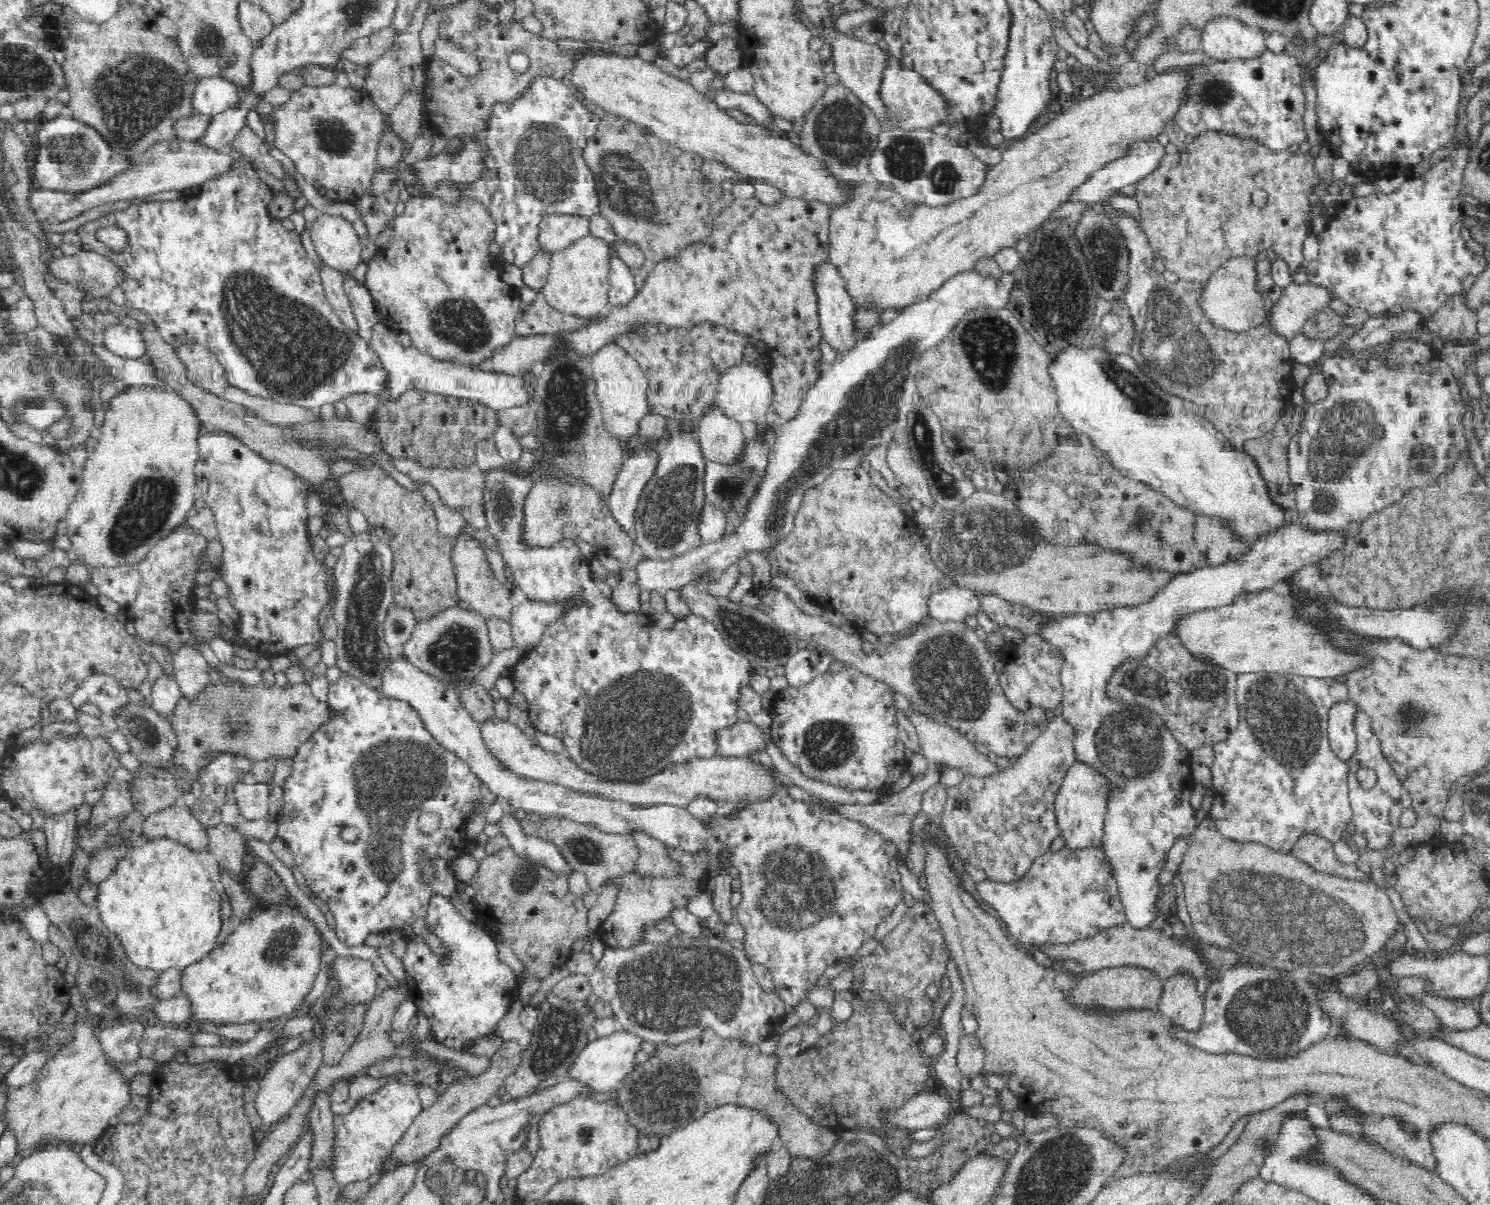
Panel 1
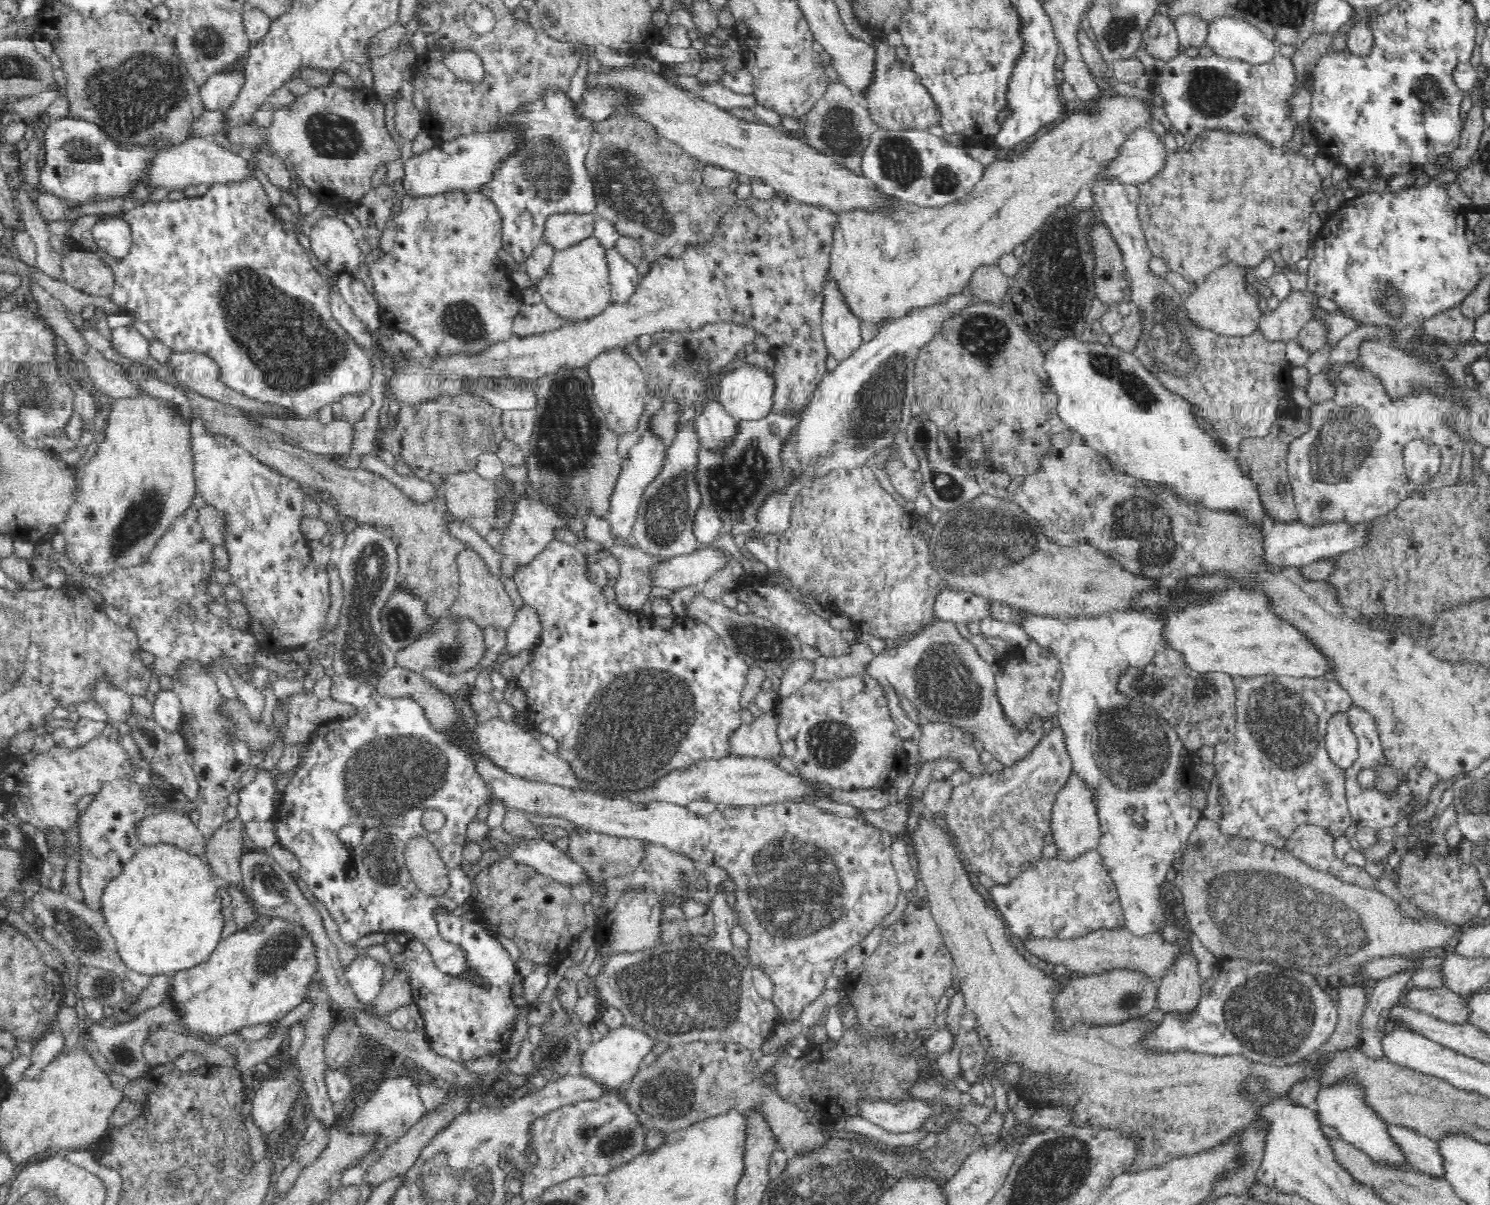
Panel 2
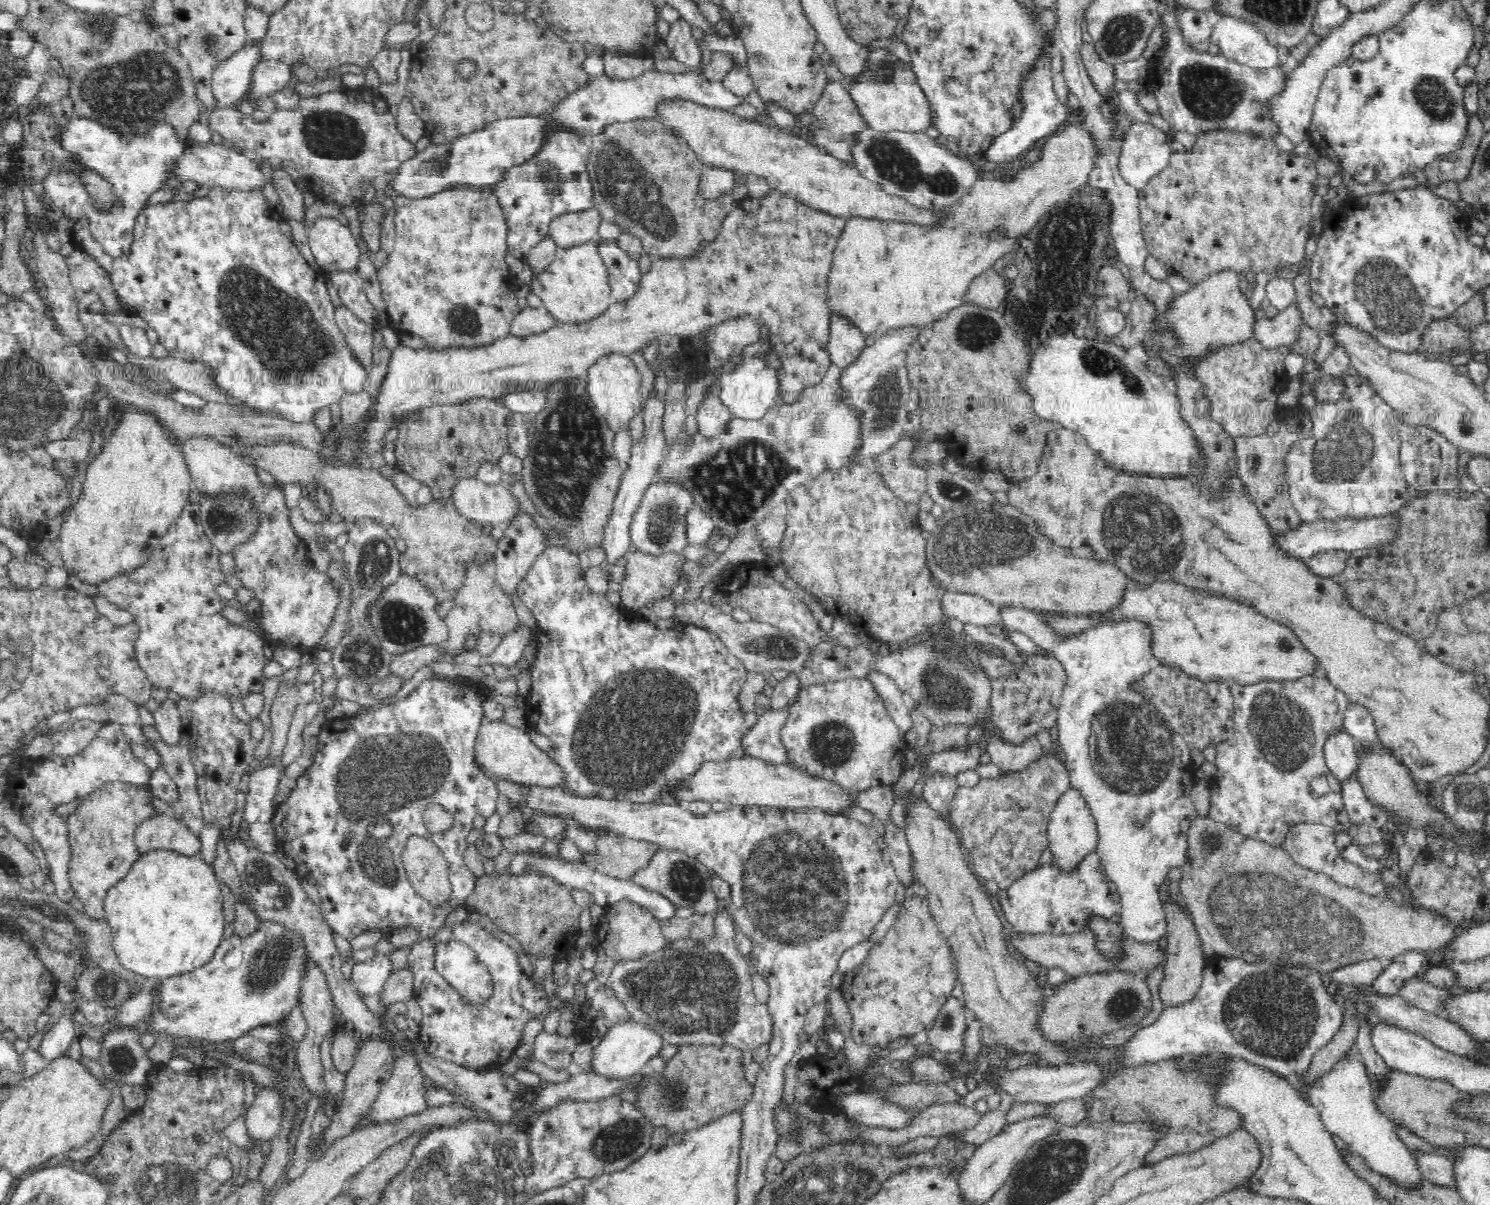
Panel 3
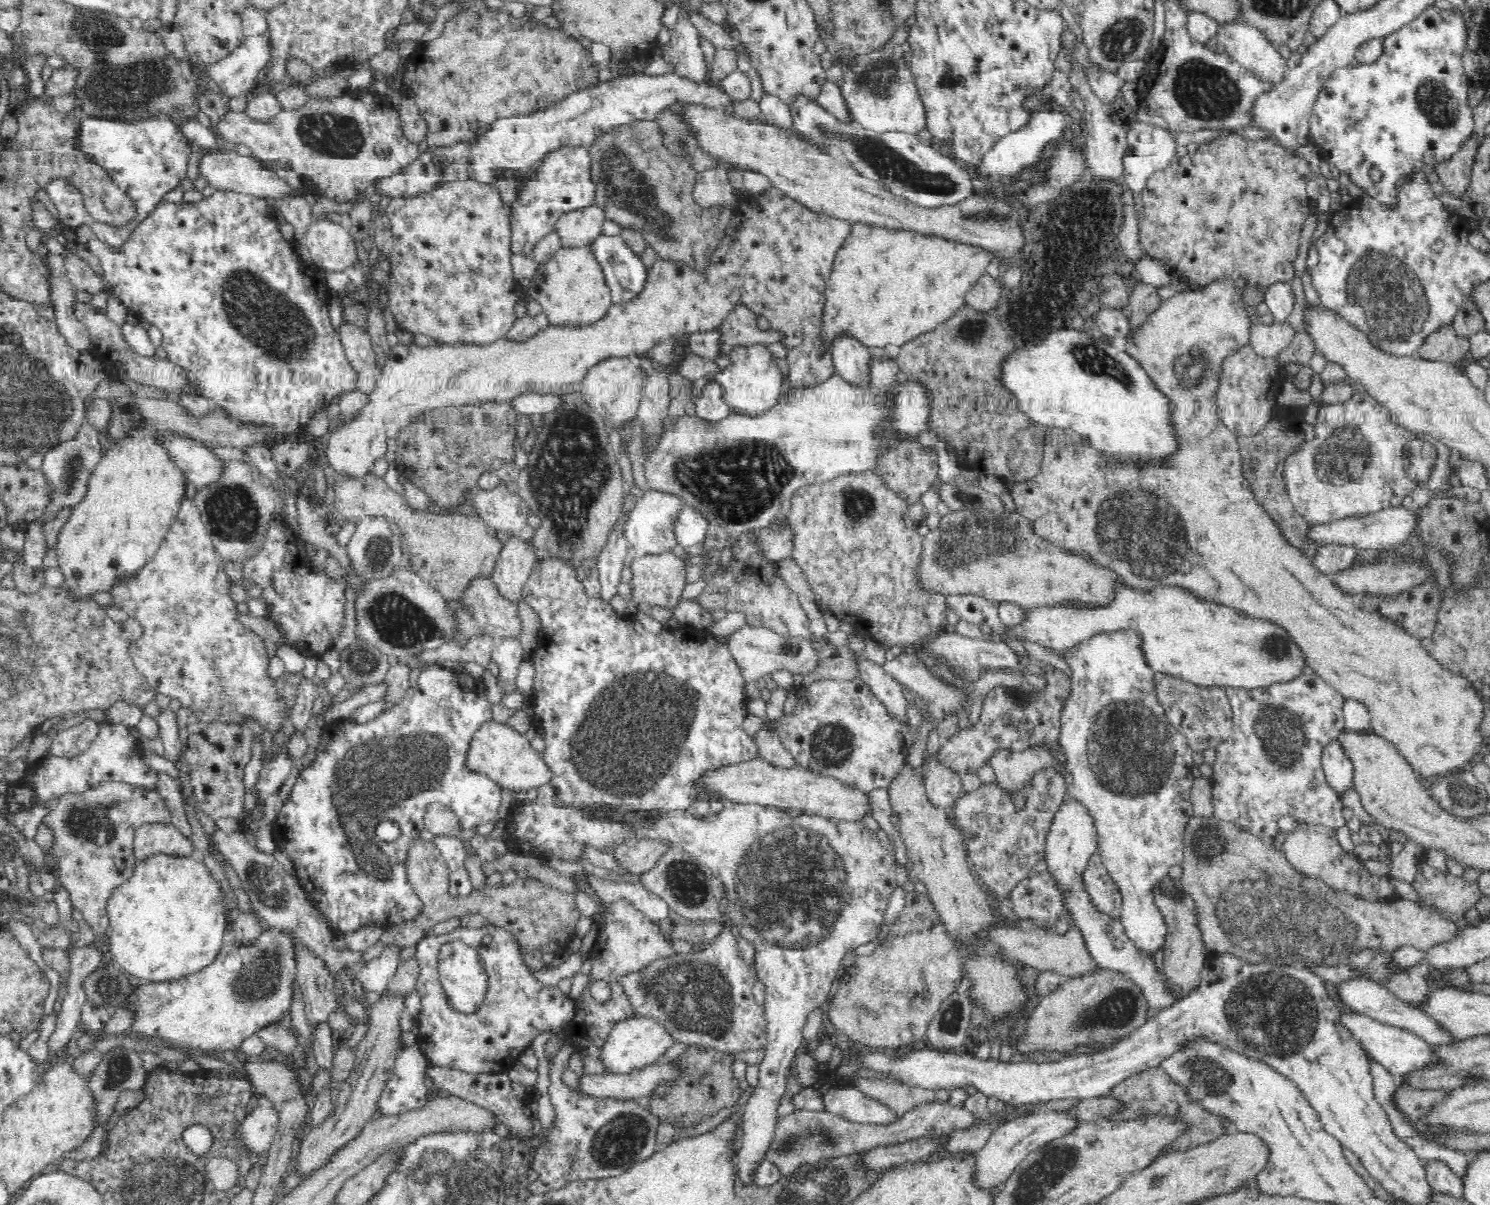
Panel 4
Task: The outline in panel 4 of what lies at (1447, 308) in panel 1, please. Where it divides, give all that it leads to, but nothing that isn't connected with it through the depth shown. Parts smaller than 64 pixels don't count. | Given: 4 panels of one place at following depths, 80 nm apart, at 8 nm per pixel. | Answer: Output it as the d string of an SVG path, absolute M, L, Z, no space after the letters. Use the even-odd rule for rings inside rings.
M1448 323L1440 325L1434 332L1425 336L1417 355L1426 360L1459 364L1468 352L1469 337L1458 335L1453 323Z

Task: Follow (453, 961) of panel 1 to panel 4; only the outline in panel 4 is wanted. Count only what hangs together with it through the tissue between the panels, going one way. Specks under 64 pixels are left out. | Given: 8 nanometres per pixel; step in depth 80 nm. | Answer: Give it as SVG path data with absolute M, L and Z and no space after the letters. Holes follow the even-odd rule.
M492 925L482 928L458 928L454 932L434 936L431 933L424 936L416 946L416 964L418 965L418 980L416 992L420 996L421 1011L417 1016L419 1024L418 1046L425 1057L434 1066L448 1066L458 1068L468 1073L495 1073L508 1071L519 1060L524 1050L531 1046L530 1042L546 1030L558 1031L564 1021L570 1021L576 1013L577 1004L568 996L562 994L558 987L544 985L532 976L530 968L523 961L520 945L516 939L502 929ZM454 940L466 943L468 947L478 951L479 958L490 979L490 989L482 1006L473 1013L465 1013L456 1009L440 982L437 960L442 945Z

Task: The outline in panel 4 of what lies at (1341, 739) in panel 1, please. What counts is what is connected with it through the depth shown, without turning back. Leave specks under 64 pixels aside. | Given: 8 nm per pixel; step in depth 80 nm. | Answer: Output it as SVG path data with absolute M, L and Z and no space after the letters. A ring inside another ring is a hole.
M1332 739L1322 752L1322 768L1330 785L1341 794L1353 784L1354 765L1340 739Z

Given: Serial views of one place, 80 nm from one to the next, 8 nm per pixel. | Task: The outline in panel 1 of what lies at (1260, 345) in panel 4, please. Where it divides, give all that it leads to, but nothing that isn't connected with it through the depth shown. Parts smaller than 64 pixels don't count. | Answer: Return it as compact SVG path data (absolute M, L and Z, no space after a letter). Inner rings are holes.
M1310 281L1290 283L1281 289L1275 305L1269 307L1269 328L1290 340L1303 330L1303 324L1336 298L1334 289Z

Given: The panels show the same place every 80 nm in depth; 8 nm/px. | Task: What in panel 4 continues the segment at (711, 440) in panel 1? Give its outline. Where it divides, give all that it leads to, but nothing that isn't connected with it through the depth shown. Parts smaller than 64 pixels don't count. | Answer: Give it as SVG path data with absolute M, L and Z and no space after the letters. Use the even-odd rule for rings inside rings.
M714 380L702 388L700 398L691 406L695 416L704 422L714 424L730 414L729 406L723 401L722 387Z

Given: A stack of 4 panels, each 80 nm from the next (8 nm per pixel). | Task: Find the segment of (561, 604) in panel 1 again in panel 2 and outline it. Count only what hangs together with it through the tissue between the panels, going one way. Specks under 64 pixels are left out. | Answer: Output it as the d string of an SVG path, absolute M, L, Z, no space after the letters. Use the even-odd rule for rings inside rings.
M528 603L515 609L513 621L507 629L508 642L505 652L510 656L516 656L521 651L537 647L542 636L540 618L542 618L540 611Z

